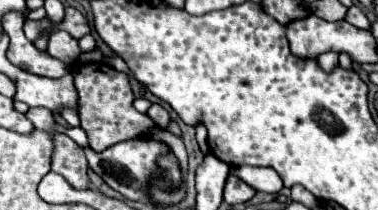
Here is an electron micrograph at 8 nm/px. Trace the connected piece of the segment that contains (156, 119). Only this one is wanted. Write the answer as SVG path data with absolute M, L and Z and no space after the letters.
M151 105L147 115L153 119L153 123L159 127L159 129L167 129L169 127L169 113L161 107L161 105Z

